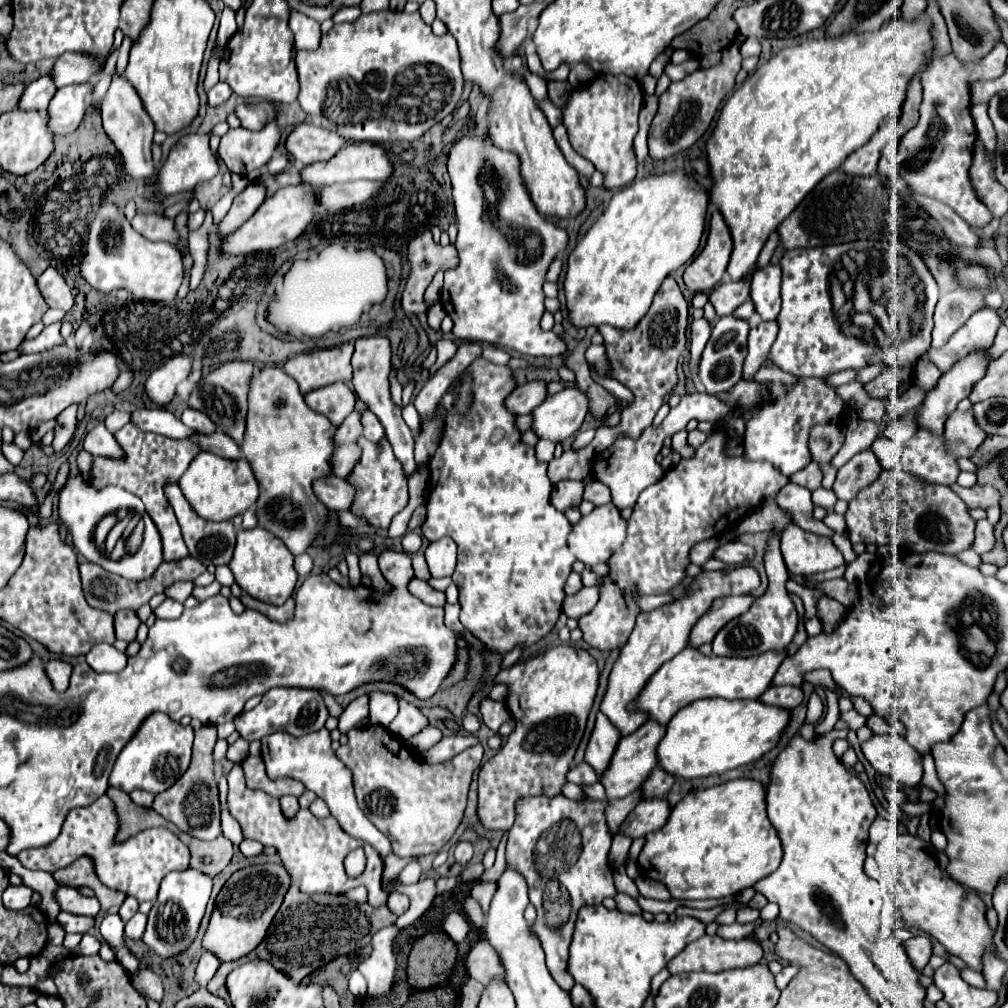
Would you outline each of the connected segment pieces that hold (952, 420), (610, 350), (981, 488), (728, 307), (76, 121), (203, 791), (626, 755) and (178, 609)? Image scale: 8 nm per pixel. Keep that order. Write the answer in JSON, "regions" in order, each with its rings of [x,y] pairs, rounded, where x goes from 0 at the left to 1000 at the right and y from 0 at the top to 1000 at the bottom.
{"regions":[[[[946,408],[938,418],[937,436],[946,453],[962,453],[978,436],[978,430],[972,428],[972,424],[968,424],[964,408]]],[[[667,273],[659,277],[657,285],[649,295],[645,309],[635,316],[635,320],[627,328],[615,328],[611,324],[593,324],[593,328],[599,334],[603,356],[609,364],[609,376],[613,376],[629,390],[629,402],[617,406],[615,424],[591,426],[591,434],[587,436],[585,441],[573,447],[571,445],[560,447],[558,453],[548,455],[544,459],[544,473],[550,481],[558,475],[581,475],[589,449],[603,445],[607,438],[611,438],[613,434],[631,436],[633,432],[637,432],[637,428],[647,420],[651,408],[659,400],[659,394],[665,392],[673,382],[671,362],[673,362],[673,354],[681,346],[681,324],[683,324],[683,301]]],[[[950,479],[942,481],[942,485],[960,501],[960,503],[982,503],[982,501],[990,501],[990,487],[984,481],[966,481],[962,485],[952,483]]],[[[746,265],[744,273],[740,277],[724,279],[724,281],[718,281],[718,283],[710,283],[706,287],[704,299],[706,299],[712,314],[726,313],[738,299],[744,297],[744,277],[746,277],[748,269],[750,269],[750,265]]],[[[81,82],[62,86],[54,92],[48,104],[48,130],[52,134],[71,132],[79,124],[85,108],[85,94],[91,92],[91,88],[91,82]]],[[[202,719],[200,723],[196,723],[194,733],[192,733],[190,757],[188,757],[187,765],[169,783],[165,783],[163,787],[157,787],[151,797],[151,803],[159,811],[163,811],[165,814],[171,814],[183,826],[187,826],[194,832],[202,832],[202,834],[210,834],[220,826],[218,824],[216,779],[214,779],[212,755],[210,755],[212,737],[214,737],[214,721],[212,719]]],[[[641,715],[639,719],[633,721],[633,725],[625,727],[625,729],[619,729],[615,733],[615,737],[613,737],[613,741],[611,741],[611,745],[609,745],[609,749],[605,753],[603,763],[595,771],[595,777],[601,783],[603,795],[623,791],[625,787],[629,787],[639,777],[639,773],[645,769],[645,765],[653,757],[653,753],[651,753],[651,739],[659,731],[659,725],[661,725],[659,719],[653,719],[651,715]]],[[[165,594],[161,600],[157,600],[153,604],[153,610],[157,614],[175,614],[181,610],[181,598],[177,598],[173,594]]]]}

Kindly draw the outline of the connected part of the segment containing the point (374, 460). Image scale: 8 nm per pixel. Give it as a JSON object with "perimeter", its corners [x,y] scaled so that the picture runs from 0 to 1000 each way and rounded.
{"perimeter":[[[357,434],[355,441],[359,443],[359,455],[351,463],[349,471],[345,473],[345,477],[353,485],[353,495],[351,495],[349,509],[361,511],[367,517],[369,523],[385,525],[389,513],[405,501],[405,475],[403,475],[403,469],[399,465],[399,459],[391,453],[385,436],[381,436],[381,439],[365,439],[365,436]]]}

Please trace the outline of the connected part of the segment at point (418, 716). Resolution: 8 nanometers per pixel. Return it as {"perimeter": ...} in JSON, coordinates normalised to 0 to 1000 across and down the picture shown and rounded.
{"perimeter":[[[393,691],[397,705],[393,709],[393,713],[385,719],[385,725],[395,729],[397,733],[405,733],[411,727],[415,727],[419,721],[425,719],[425,713],[417,707],[417,703],[413,703],[411,699],[407,699],[403,693]]]}

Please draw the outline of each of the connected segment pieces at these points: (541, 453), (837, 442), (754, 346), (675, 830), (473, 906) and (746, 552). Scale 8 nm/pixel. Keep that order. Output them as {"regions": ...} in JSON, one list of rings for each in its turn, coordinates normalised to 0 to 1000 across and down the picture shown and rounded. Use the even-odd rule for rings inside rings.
{"regions":[[[[536,436],[532,439],[532,455],[544,459],[548,453],[550,453],[550,441],[544,439],[544,438],[540,438],[540,436]]],[[[823,420],[823,422],[810,422],[804,432],[804,449],[806,455],[813,459],[813,465],[817,469],[815,483],[825,485],[829,465],[821,461],[821,457],[831,449],[831,445],[837,439],[839,422],[837,420]]],[[[754,318],[750,324],[744,326],[742,332],[742,352],[738,358],[738,376],[746,376],[746,370],[754,366],[760,352],[764,350],[766,340],[772,332],[772,320],[770,318]]],[[[728,773],[685,787],[671,801],[667,801],[661,818],[641,828],[641,836],[633,850],[633,860],[639,870],[659,876],[669,892],[704,892],[734,886],[742,878],[748,878],[750,874],[762,870],[768,862],[772,862],[774,854],[776,836],[760,809],[758,781],[746,773]]],[[[462,890],[460,892],[460,906],[464,910],[464,916],[472,922],[480,922],[480,904],[476,900],[476,896],[470,890]]],[[[720,539],[710,543],[708,547],[708,555],[714,555],[720,561],[736,561],[742,555],[746,555],[746,551],[748,551],[748,545],[738,539]]]]}

